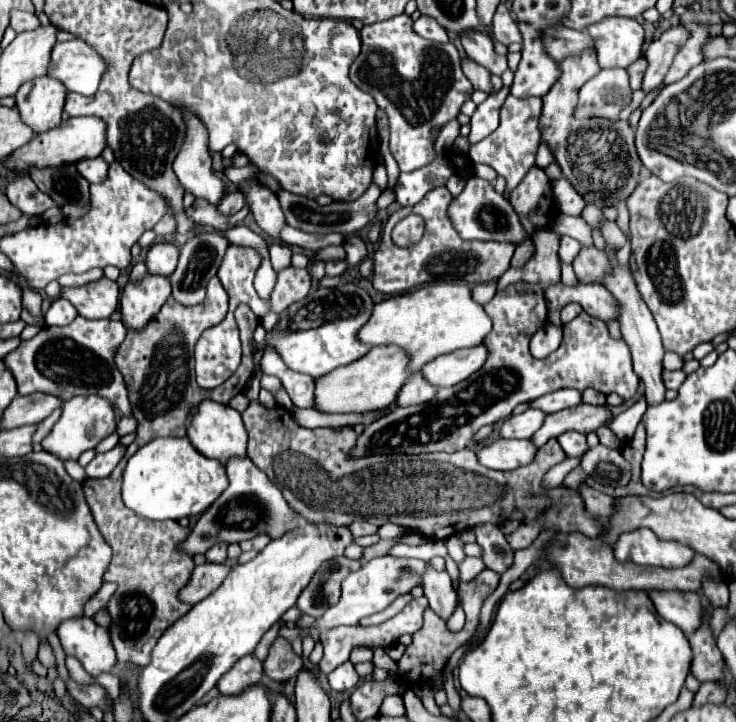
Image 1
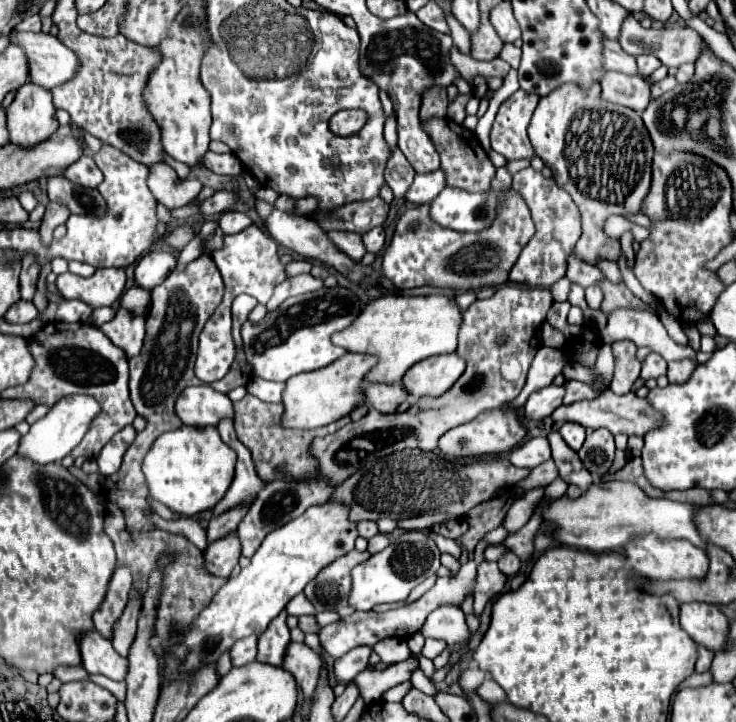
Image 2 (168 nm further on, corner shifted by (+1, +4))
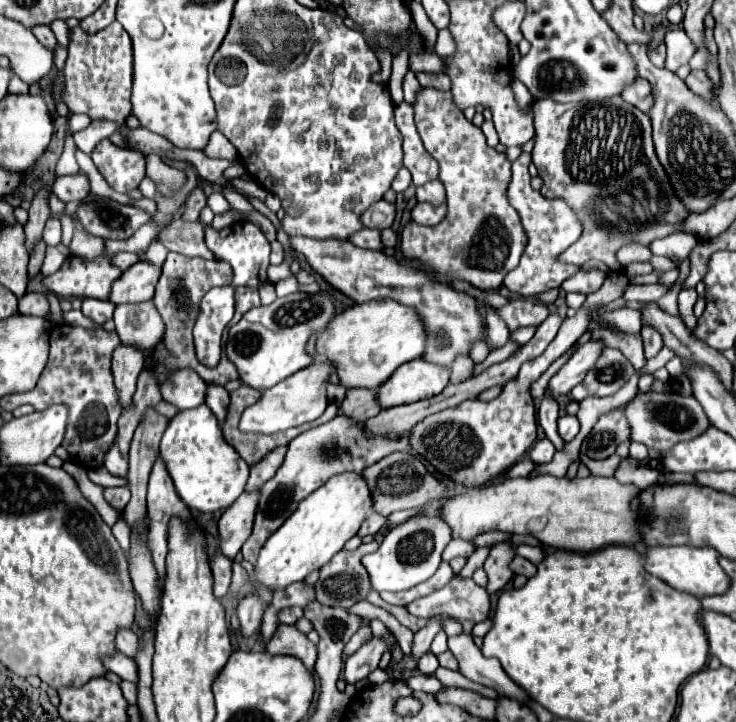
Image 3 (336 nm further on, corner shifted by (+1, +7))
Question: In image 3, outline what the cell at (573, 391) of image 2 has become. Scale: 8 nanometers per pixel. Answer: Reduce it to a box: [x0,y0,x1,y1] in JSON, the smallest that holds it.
[571,348,635,402]

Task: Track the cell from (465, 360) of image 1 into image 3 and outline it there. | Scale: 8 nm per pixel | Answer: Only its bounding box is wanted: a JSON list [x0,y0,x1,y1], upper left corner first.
[379,358,451,406]

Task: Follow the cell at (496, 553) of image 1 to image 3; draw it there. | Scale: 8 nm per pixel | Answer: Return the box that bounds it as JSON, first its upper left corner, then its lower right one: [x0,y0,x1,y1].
[511,556,537,576]

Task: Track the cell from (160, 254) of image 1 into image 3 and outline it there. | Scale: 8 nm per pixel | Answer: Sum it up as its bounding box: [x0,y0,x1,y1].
[111,260,161,302]

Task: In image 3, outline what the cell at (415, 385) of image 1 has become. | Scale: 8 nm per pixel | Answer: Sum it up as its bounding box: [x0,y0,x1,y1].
[343,388,383,420]

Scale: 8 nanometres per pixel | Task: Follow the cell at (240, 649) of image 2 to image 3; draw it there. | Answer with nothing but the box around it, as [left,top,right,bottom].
[237,596,265,638]

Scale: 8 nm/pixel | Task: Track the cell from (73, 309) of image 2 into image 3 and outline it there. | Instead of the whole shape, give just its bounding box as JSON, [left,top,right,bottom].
[81,298,115,324]

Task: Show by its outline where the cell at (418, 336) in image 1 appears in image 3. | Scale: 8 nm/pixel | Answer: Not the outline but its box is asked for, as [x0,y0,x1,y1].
[315,300,427,388]

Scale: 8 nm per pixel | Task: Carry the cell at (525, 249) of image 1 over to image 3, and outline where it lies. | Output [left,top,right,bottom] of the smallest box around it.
[503,154,583,296]

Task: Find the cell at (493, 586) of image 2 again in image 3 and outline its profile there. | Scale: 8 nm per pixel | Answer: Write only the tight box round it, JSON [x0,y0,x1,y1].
[483,542,515,594]

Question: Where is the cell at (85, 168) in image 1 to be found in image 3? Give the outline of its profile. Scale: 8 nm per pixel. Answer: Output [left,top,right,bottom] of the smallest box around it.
[53,170,91,202]

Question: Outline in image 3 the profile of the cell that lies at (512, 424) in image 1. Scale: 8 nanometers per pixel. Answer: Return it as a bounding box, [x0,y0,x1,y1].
[547,342,603,398]

